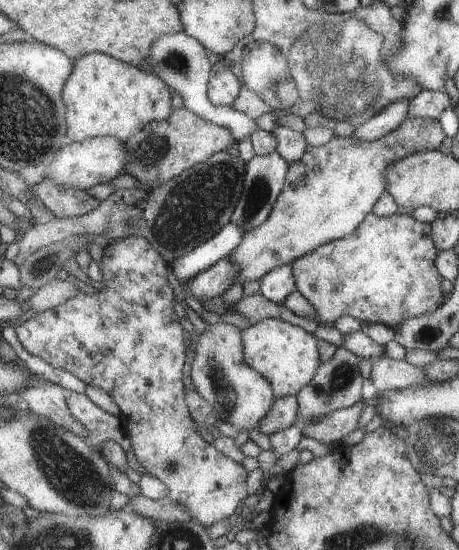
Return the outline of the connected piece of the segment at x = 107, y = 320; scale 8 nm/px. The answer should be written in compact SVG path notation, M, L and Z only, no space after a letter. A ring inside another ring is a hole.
M139 235L129 236L123 240L116 241L114 244L110 244L105 247L103 254L100 254L102 259L100 269L103 271L105 280L103 281L107 287L104 291L99 291L95 295L88 295L84 292L79 292L74 298L68 299L65 303L56 305L55 307L47 309L47 311L39 312L35 314L30 320L21 323L17 327L18 339L21 345L32 355L36 355L50 363L53 367L61 367L65 371L69 371L84 381L86 385L92 385L98 387L108 393L115 403L119 406L120 415L123 419L125 430L130 437L133 451L136 455L136 459L146 469L147 473L154 478L160 479L167 484L170 494L167 498L177 501L178 504L185 506L188 512L194 517L197 523L208 527L221 521L222 519L229 518L233 513L238 513L245 497L249 493L249 486L247 485L247 479L249 479L249 473L247 469L240 465L239 462L235 462L223 454L223 452L217 453L212 445L209 445L201 435L197 435L197 429L191 416L191 410L189 403L185 403L185 396L183 395L183 363L185 363L185 345L183 345L183 327L181 327L181 321L179 317L175 315L173 311L173 289L167 281L167 263L165 263L164 257L147 241L147 238Z

